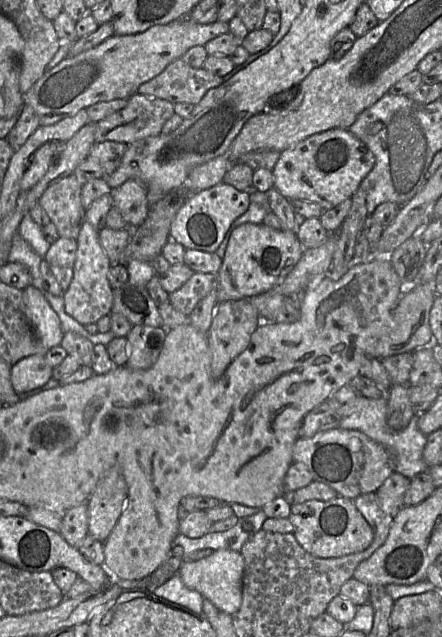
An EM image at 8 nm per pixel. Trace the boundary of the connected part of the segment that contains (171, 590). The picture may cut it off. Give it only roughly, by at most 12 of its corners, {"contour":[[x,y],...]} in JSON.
{"contour":[[178,575],[153,593],[196,614],[203,614],[203,596]]}

